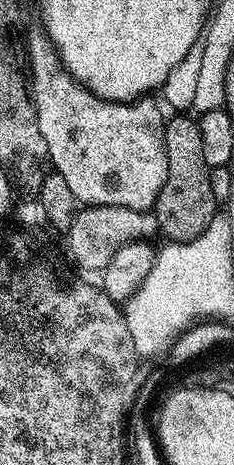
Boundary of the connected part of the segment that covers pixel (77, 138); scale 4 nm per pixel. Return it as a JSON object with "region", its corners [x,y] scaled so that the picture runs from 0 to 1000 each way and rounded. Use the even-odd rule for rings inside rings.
{"region":[[[162,69],[111,84],[124,183],[150,215],[175,288],[192,292],[201,338],[231,372],[278,383],[338,439],[513,443],[573,452],[645,452],[722,378],[722,335],[705,305],[705,245],[641,209],[573,219],[470,219],[419,211],[368,185],[303,166],[197,71]]]}

